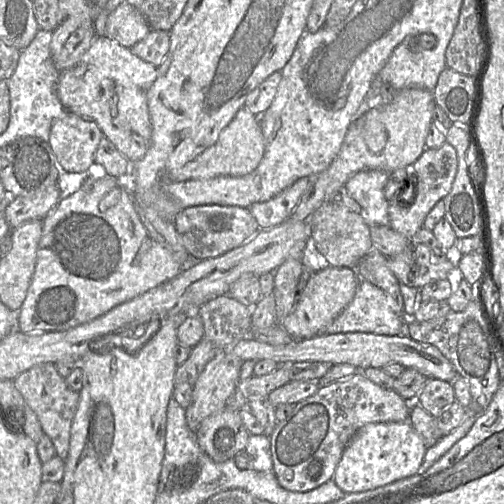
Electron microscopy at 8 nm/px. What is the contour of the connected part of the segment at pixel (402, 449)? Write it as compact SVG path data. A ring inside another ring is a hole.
M408 421L369 423L345 447L332 480L345 494L383 487L417 474L426 451L422 437Z

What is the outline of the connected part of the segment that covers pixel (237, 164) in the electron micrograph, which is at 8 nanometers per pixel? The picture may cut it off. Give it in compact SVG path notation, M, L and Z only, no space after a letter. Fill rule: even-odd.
M243 106L220 132L215 144L208 147L183 167L173 170L168 176L168 181L182 182L192 179L210 179L218 176L245 176L258 167L264 152L265 139L259 121L254 114Z

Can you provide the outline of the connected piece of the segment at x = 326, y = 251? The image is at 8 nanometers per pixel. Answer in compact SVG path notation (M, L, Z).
M323 203L309 216L310 239L328 266L356 269L359 261L372 249L369 226L360 214Z

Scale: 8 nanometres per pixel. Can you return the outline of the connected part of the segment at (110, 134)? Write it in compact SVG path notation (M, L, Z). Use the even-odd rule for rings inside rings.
M97 37L82 59L59 74L57 95L70 113L97 123L103 135L131 163L141 160L152 141L147 93L157 78L157 67L109 37Z

